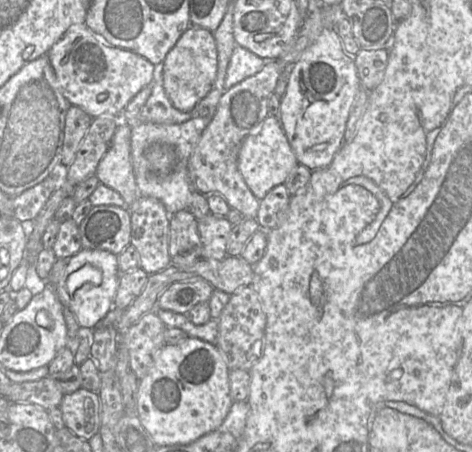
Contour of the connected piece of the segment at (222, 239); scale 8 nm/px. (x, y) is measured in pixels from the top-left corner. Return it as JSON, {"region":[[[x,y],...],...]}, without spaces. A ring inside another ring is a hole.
{"region":[[[209,214],[198,219],[202,258],[221,260],[227,256],[227,240],[233,225],[223,216]]]}

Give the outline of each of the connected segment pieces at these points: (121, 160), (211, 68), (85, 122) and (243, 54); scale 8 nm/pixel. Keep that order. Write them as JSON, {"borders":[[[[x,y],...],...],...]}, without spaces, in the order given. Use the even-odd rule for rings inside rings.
{"borders":[[[[120,120],[110,148],[99,162],[95,175],[99,183],[112,188],[122,196],[126,207],[141,196],[132,167],[129,123]]],[[[190,26],[168,52],[160,66],[160,79],[172,105],[182,112],[190,112],[212,90],[217,70],[218,52],[213,32]]],[[[71,105],[65,117],[61,163],[70,166],[91,125],[93,118],[82,108]]],[[[236,45],[227,68],[225,89],[255,75],[264,67],[265,63],[266,60],[250,50]]]]}

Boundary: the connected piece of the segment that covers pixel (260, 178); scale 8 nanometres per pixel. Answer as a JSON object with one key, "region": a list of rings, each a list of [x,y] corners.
{"region":[[[267,116],[260,131],[245,138],[239,153],[238,168],[254,196],[261,200],[275,186],[285,182],[298,165],[279,116]]]}

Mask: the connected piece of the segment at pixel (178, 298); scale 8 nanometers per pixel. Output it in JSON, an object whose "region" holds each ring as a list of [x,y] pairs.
{"region":[[[204,280],[176,282],[162,293],[157,309],[184,314],[199,303],[207,303],[213,291]]]}

